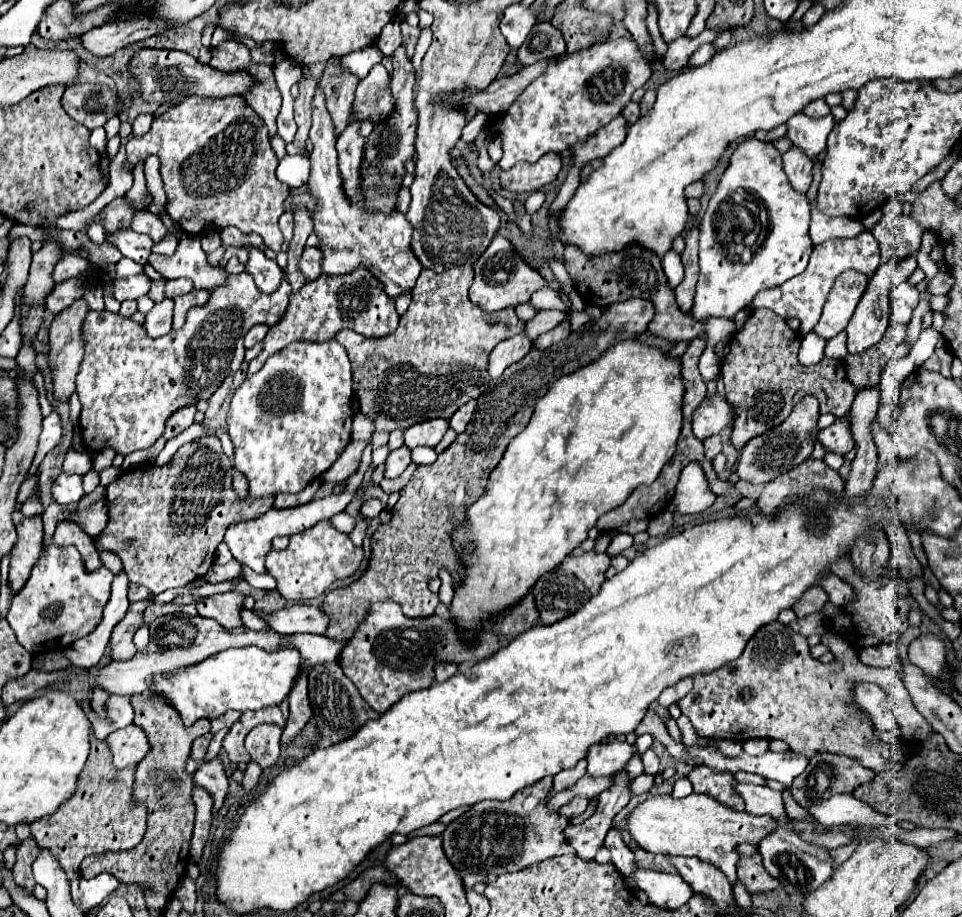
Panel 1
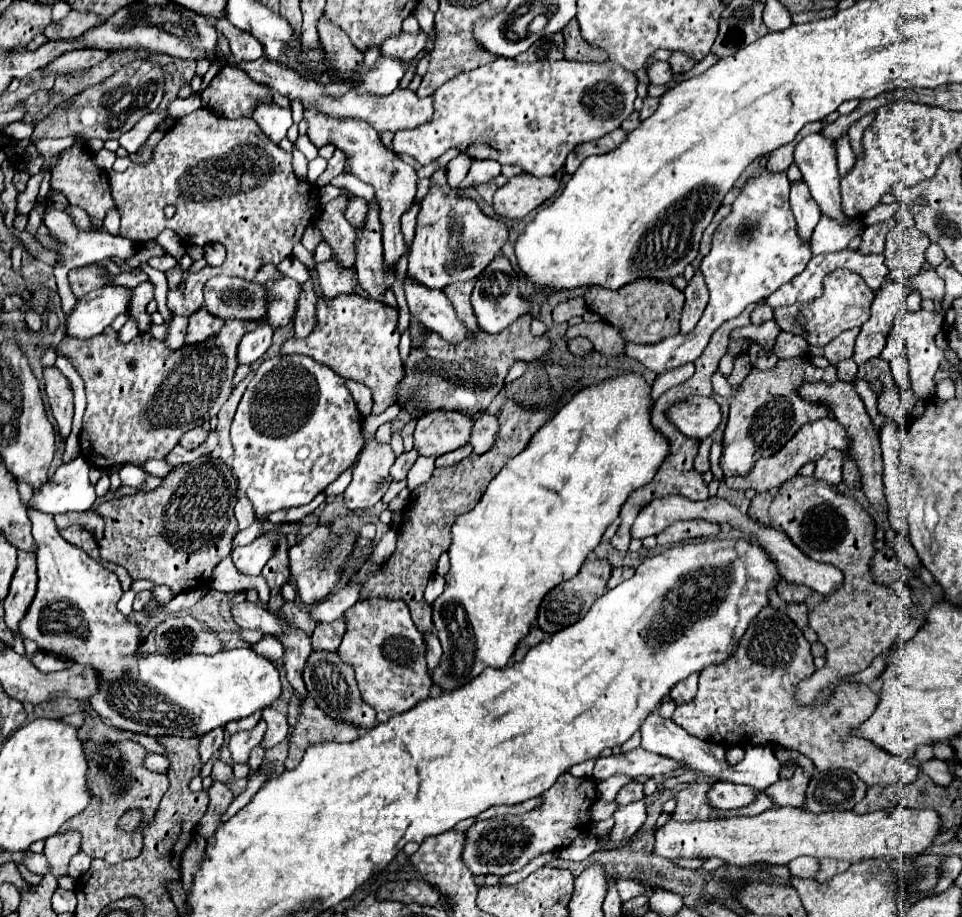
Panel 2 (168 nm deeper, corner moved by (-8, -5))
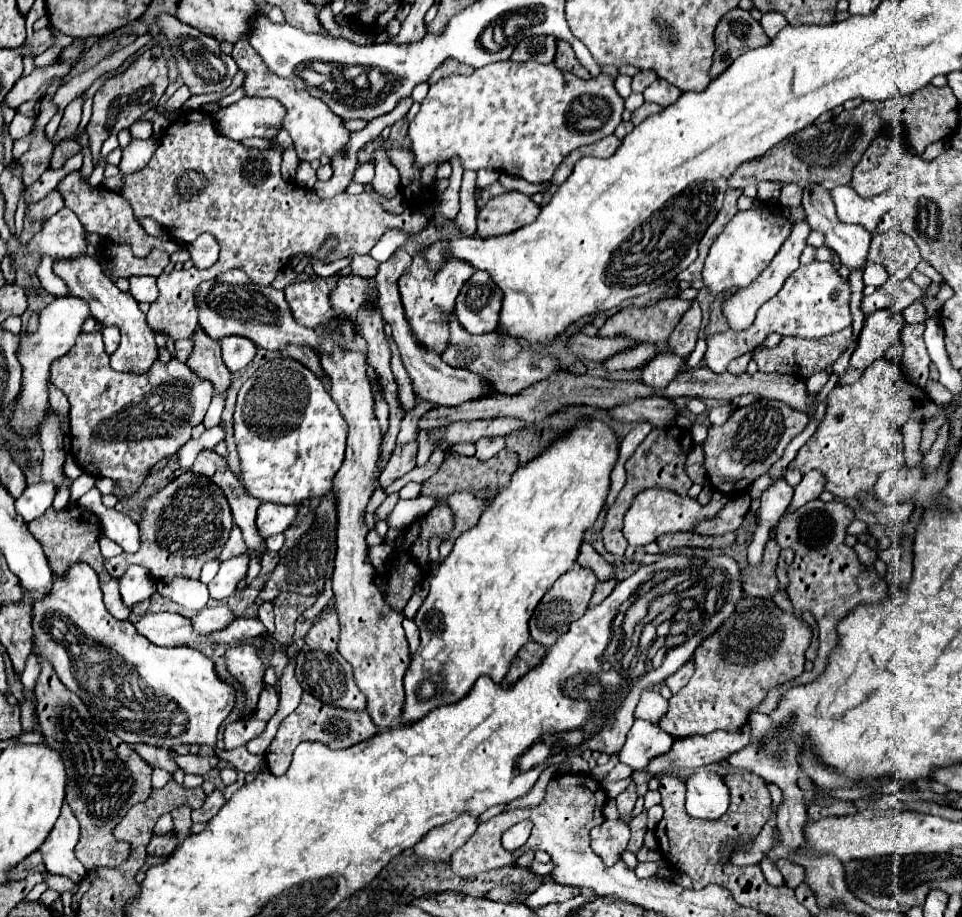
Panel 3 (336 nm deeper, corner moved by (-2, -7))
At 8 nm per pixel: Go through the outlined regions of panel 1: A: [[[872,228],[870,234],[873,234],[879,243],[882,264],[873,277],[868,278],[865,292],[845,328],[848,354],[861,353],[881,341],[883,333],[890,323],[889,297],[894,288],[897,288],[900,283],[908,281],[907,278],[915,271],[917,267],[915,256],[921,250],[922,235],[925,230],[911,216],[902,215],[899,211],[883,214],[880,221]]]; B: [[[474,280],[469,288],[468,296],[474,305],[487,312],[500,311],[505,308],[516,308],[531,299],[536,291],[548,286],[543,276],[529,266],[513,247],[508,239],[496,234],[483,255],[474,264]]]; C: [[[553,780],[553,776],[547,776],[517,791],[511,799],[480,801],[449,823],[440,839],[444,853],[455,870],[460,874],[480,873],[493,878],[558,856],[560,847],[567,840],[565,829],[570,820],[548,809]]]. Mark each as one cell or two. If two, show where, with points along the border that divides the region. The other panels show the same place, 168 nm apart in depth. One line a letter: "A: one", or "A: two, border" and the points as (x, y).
A: two, border (914, 258), (905, 257), (882, 264)
B: one
C: one

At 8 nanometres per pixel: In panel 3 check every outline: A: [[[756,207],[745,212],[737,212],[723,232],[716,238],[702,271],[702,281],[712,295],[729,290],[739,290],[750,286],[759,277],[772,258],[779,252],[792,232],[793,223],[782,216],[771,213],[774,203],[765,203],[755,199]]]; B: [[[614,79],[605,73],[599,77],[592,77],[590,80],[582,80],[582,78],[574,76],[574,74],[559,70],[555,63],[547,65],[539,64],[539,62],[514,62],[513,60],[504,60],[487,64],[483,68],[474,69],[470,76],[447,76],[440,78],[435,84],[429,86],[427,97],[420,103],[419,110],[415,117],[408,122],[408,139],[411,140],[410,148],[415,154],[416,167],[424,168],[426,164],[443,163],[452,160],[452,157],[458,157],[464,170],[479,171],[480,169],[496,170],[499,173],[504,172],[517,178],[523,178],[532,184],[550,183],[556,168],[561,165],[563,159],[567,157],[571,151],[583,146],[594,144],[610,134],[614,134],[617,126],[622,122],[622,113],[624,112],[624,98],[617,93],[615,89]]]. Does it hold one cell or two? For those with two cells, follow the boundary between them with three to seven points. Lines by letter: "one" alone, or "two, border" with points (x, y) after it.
A: one
B: one

